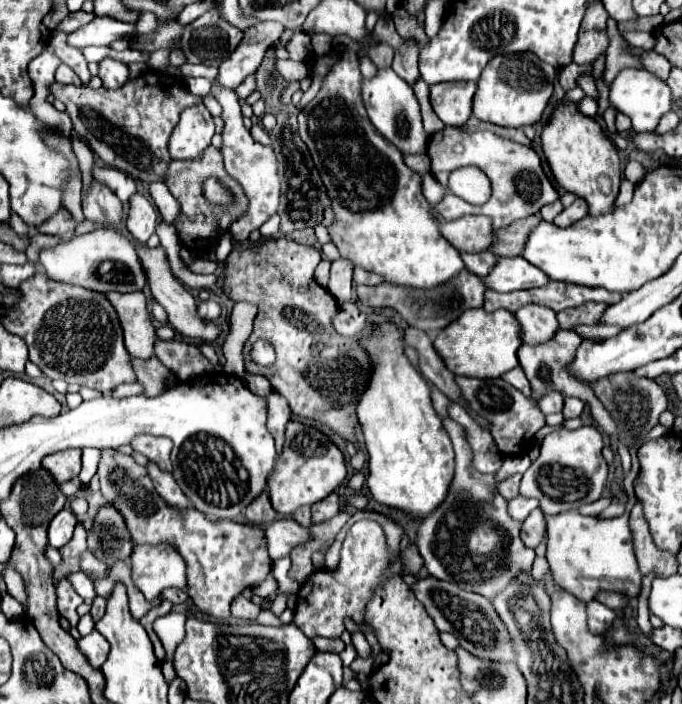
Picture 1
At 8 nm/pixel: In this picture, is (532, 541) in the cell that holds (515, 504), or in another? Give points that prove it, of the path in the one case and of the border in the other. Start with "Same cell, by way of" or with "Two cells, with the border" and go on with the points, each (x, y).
Two cells, with the border (522, 522), (531, 514), (531, 511), (534, 511), (536, 508), (539, 508)

